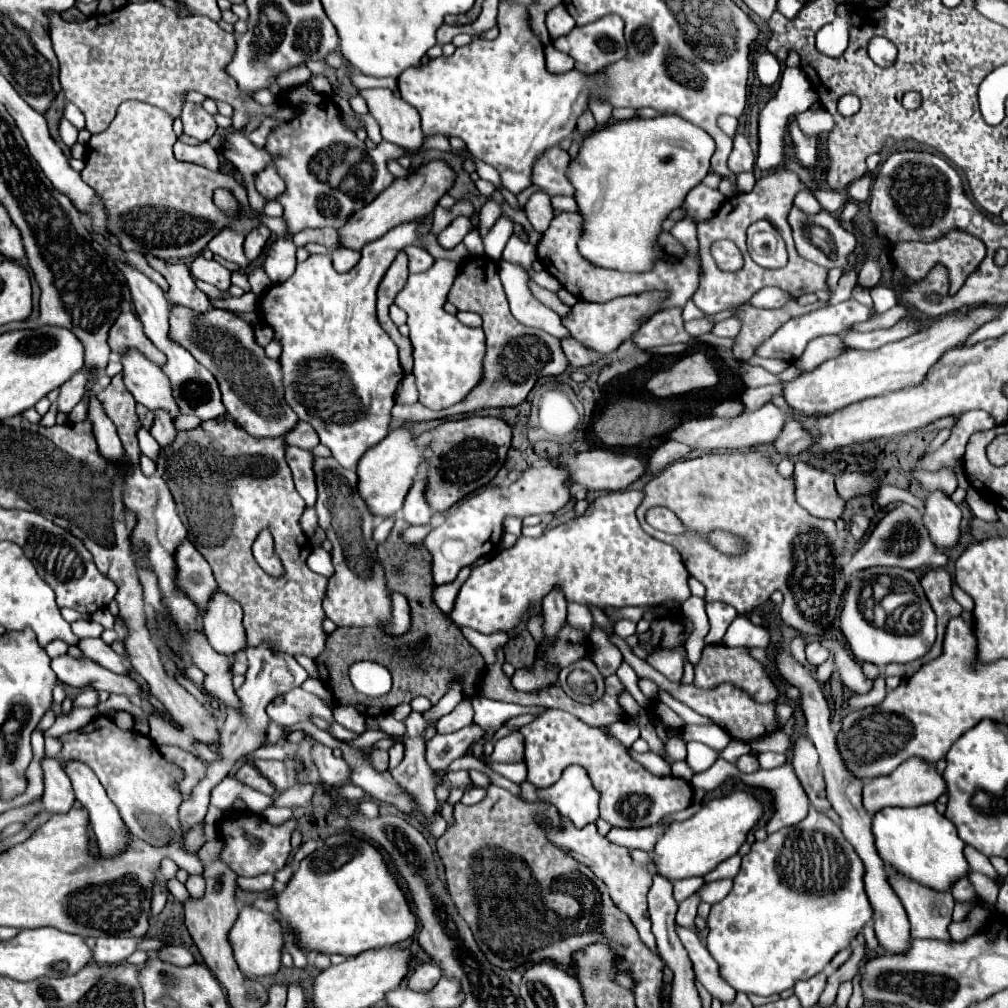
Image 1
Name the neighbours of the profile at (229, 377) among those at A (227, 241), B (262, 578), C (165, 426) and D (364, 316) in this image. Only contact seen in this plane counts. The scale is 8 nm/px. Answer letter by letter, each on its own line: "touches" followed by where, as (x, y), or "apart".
A: apart
B: touches (248, 432)
C: apart
D: touches (283, 391)

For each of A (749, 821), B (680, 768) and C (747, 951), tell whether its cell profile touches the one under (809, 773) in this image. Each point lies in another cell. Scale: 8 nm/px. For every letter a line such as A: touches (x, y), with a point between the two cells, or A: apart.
A: apart
B: apart
C: touches (817, 809)

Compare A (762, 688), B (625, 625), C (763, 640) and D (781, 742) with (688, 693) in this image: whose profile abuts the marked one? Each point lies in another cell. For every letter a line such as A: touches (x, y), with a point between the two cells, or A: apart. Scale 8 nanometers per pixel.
A: touches (736, 687)
B: touches (619, 635)
C: apart
D: touches (762, 736)

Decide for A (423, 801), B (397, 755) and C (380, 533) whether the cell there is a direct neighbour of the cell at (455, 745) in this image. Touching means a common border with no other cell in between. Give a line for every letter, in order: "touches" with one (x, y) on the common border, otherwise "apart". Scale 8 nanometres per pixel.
A: touches (426, 760)
B: apart
C: apart

